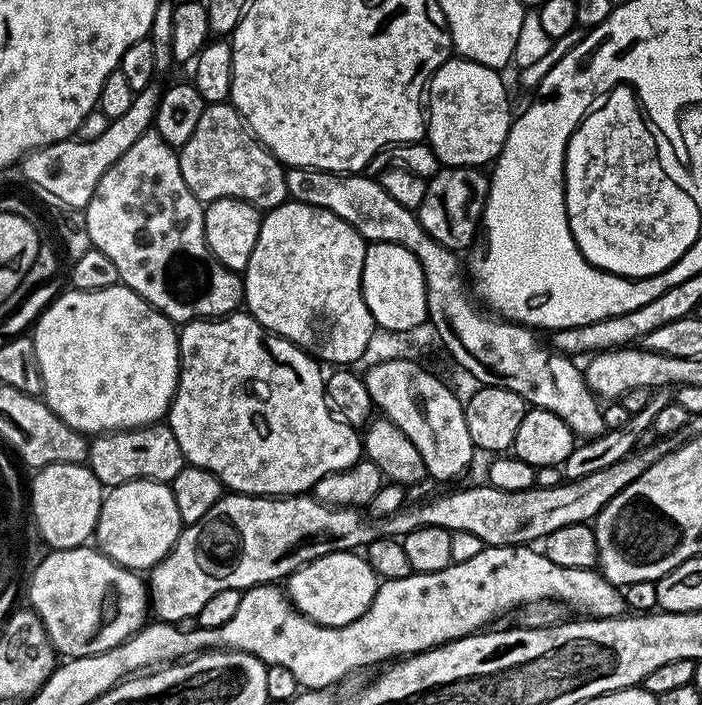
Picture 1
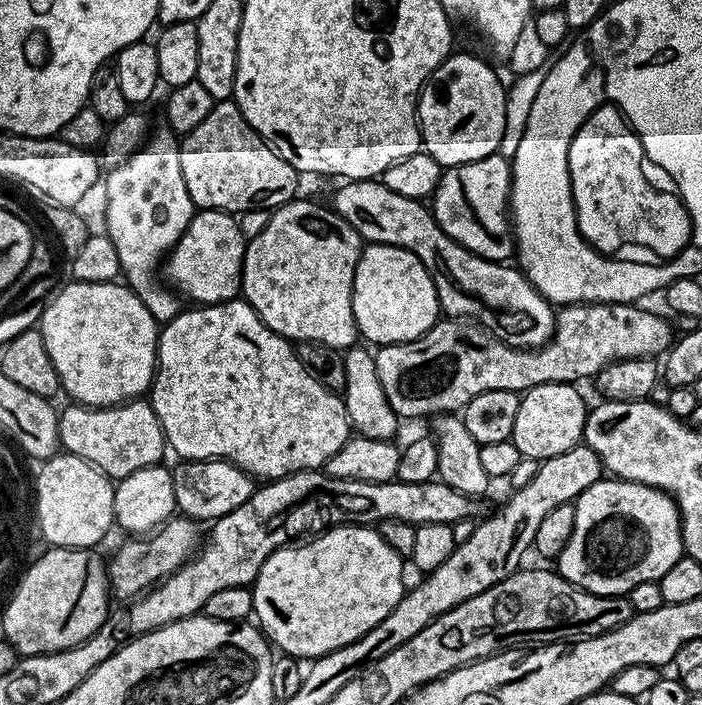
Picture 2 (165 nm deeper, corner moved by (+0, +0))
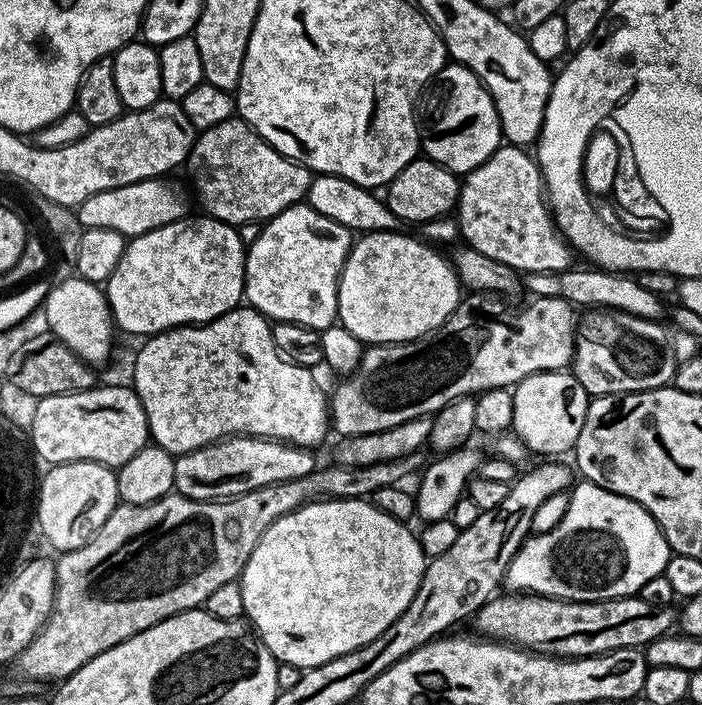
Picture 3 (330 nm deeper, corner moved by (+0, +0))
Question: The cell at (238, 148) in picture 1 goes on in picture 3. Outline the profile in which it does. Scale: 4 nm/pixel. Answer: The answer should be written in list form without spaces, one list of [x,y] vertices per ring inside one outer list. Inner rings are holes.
[[[233,118],[218,122],[218,126],[203,129],[192,143],[186,161],[186,169],[192,175],[196,196],[205,213],[233,226],[248,224],[251,220],[267,222],[282,210],[301,203],[308,195],[313,173],[294,160],[287,160],[278,150],[274,150],[245,120]]]

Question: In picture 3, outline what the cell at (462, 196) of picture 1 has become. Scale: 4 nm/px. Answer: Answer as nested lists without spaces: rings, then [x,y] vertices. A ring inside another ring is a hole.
[[[501,146],[486,162],[482,162],[472,172],[463,177],[460,198],[454,209],[458,217],[463,243],[478,250],[486,258],[505,264],[517,274],[527,272],[558,272],[570,268],[573,249],[570,247],[548,207],[544,191],[544,176],[536,163],[533,153],[520,146]]]

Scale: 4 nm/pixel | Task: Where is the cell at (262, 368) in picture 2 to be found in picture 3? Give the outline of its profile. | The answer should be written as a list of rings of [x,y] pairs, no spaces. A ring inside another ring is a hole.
[[[237,306],[226,314],[208,321],[207,324],[193,324],[183,328],[170,328],[167,332],[158,332],[154,336],[147,337],[143,341],[140,353],[136,356],[136,365],[132,368],[131,387],[136,396],[142,402],[142,410],[146,410],[146,422],[148,423],[148,435],[151,443],[159,448],[165,448],[173,457],[183,456],[185,452],[193,452],[204,448],[207,444],[214,444],[218,440],[234,436],[259,436],[270,440],[283,440],[285,444],[294,444],[297,448],[315,449],[316,444],[324,440],[324,435],[330,432],[330,400],[320,389],[320,384],[315,380],[313,369],[303,368],[301,364],[295,364],[292,360],[285,360],[279,350],[274,346],[272,337],[272,324],[268,317],[257,312],[251,306]]]

